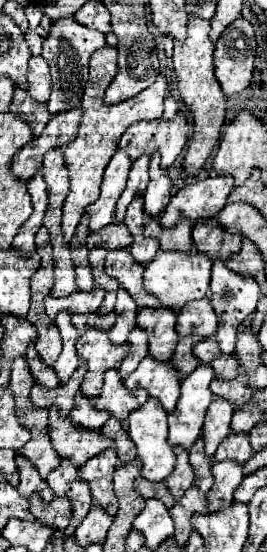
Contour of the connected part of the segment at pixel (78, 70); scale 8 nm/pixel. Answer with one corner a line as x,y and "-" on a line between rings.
62,18
52,24
52,32
46,38
44,48
42,48
42,58
48,62
50,74
52,74
52,94
50,94
50,100
46,102
50,114
66,112
80,104
82,94
84,94
82,90
88,80
90,56
102,46
104,46
104,34
78,24
74,18

